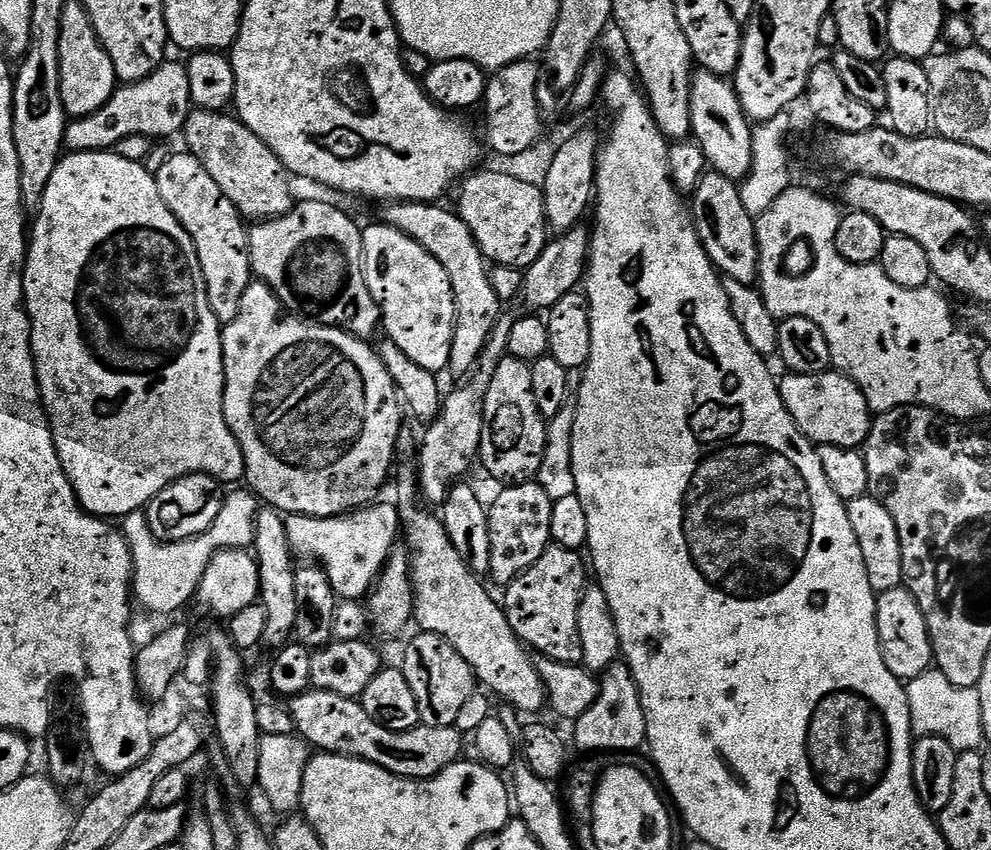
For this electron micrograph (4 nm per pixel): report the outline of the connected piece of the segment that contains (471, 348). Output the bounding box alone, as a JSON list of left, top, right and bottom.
[382,202,502,378]

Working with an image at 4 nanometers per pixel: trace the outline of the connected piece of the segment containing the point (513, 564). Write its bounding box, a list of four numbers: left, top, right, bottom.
[487,482,552,585]

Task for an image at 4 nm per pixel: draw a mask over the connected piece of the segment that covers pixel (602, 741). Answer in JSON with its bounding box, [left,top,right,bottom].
[570,662,648,752]

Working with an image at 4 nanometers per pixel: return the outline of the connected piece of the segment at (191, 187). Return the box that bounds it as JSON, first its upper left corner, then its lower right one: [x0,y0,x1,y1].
[154,150,254,326]

